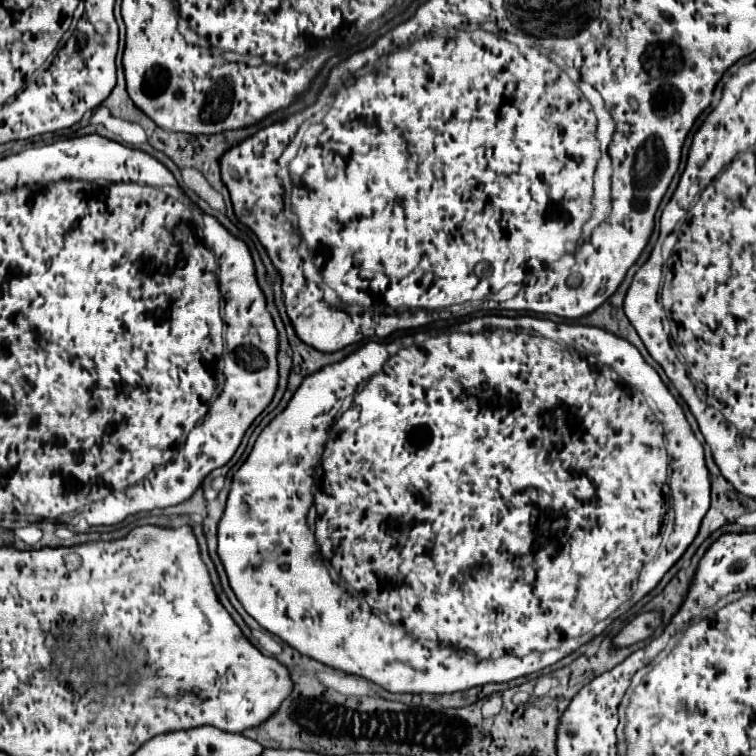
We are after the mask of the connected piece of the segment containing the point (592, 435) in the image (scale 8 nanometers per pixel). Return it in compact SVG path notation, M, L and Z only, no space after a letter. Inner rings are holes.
M485 315L473 319L471 325L481 325L481 329L475 333L449 331L431 335L423 341L413 341L411 345L401 347L393 355L389 353L389 345L369 341L343 361L325 365L319 373L305 377L289 405L259 433L249 457L233 475L225 513L217 527L217 553L225 565L229 585L243 609L263 629L281 637L301 655L349 675L363 677L389 693L417 695L467 691L487 683L505 683L555 665L600 635L615 619L657 587L671 565L675 565L693 543L711 501L703 445L695 439L681 405L669 393L657 371L645 363L641 353L629 341L599 327L553 323L531 315ZM345 397L351 397L351 405L335 417ZM325 449L327 457L341 457L341 463L335 469L327 469L329 511L315 521L313 539L305 517L313 503L311 489L316 483L311 477L313 467L319 463ZM327 563L339 575L343 581L339 585L345 589L335 585Z

